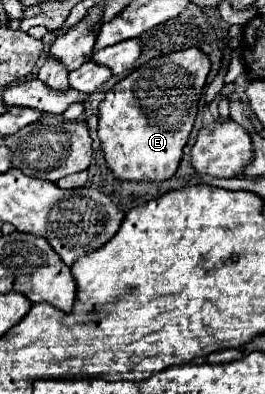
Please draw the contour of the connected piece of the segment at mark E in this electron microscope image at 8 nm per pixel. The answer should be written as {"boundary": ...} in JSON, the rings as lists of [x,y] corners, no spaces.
{"boundary":[[[188,47],[150,59],[106,93],[98,107],[98,137],[108,167],[118,179],[166,181],[176,173],[208,73],[210,57],[198,47]]]}

